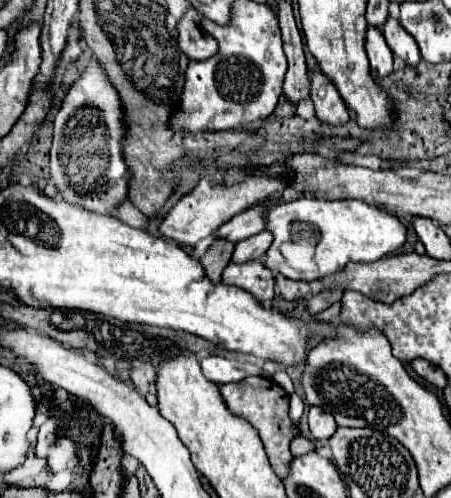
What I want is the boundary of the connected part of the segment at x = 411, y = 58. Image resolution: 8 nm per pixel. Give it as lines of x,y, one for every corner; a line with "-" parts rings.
389,18
387,24
383,26
383,36
387,40
387,46
391,48
391,52
401,58
407,66
417,66
421,60
419,48
415,46
415,40
403,30
403,26
399,26
397,20

